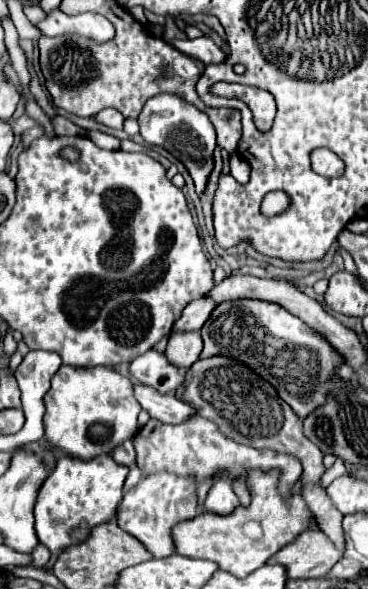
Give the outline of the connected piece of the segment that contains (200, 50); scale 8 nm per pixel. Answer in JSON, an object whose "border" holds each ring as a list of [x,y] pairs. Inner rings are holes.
{"border":[[[200,36],[196,40],[172,40],[172,44],[186,56],[192,56],[204,64],[222,64],[228,54],[218,48],[208,36]]]}

